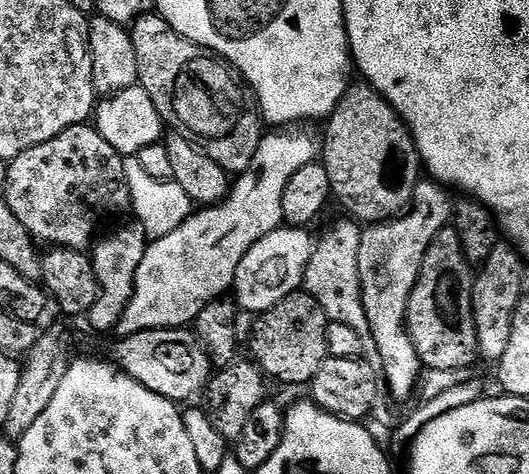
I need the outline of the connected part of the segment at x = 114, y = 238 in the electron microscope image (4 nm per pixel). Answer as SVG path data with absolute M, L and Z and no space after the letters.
M138 157L126 158L123 166L131 196L130 212L135 213L144 230L139 225L127 225L124 229L109 234L103 242L100 240L90 254L102 299L91 308L89 320L99 333L107 333L110 329L118 330L119 321L125 315L125 307L135 293L137 267L141 267L141 259L145 259L149 238L158 239L177 231L177 227L181 227L181 223L185 223L185 219L193 212L193 202L189 199L189 195L185 195L185 191L181 191L177 182L152 179L141 167Z

